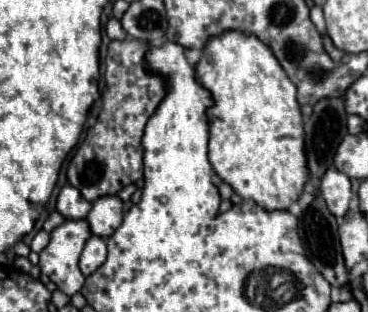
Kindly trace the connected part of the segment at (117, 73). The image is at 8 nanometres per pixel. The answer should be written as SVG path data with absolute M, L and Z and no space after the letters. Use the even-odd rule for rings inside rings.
M135 39L111 41L109 45L109 57L105 61L107 93L103 93L103 111L99 113L97 123L87 131L67 169L69 183L75 185L75 189L79 189L87 201L95 201L105 195L117 195L127 185L137 183L143 177L141 137L149 117L157 111L159 101L169 89L167 79L161 73L147 73L145 51L147 43ZM131 97L133 101L137 97L143 99L143 109L139 109L135 103L127 103Z

